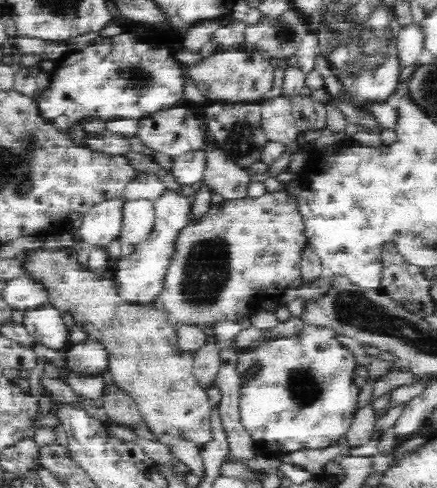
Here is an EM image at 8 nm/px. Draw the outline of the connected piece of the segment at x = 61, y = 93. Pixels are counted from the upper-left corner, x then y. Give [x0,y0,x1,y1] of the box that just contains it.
[36,33,185,131]

